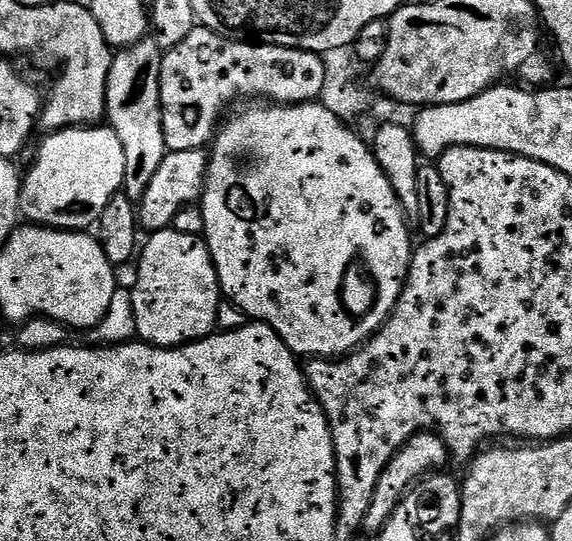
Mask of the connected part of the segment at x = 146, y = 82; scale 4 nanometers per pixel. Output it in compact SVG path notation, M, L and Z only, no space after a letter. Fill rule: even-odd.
M143 38L130 47L120 48L114 54L111 73L107 77L105 119L123 145L123 193L134 201L139 201L143 193L147 193L147 185L151 185L155 173L159 173L159 165L163 165L167 154L161 112L162 54L163 49L157 44L156 38Z

